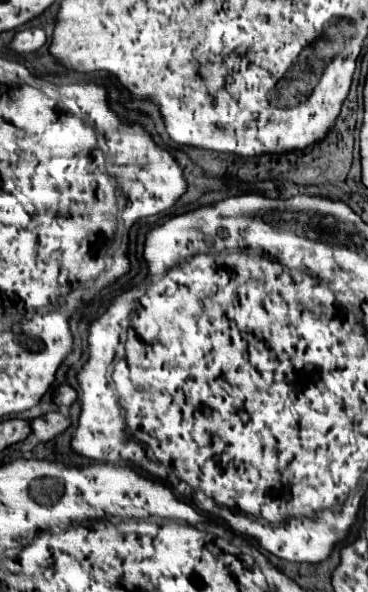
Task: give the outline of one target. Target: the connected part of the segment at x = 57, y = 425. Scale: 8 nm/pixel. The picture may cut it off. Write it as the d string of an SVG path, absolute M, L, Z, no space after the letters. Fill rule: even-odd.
M48 412L44 416L38 416L38 418L30 420L32 436L40 442L52 440L54 436L58 436L66 428L68 428L68 418L60 412Z

